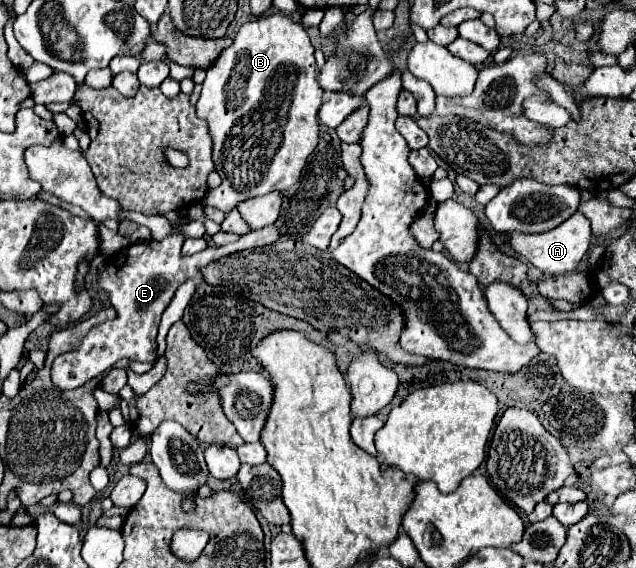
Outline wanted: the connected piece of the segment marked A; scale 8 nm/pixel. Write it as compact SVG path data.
M574 213L568 221L564 221L560 227L546 231L544 235L516 235L510 233L510 245L514 251L522 257L526 257L534 267L538 267L544 275L562 275L562 273L572 273L582 257L586 255L590 247L592 235L590 235L590 223L582 213Z

